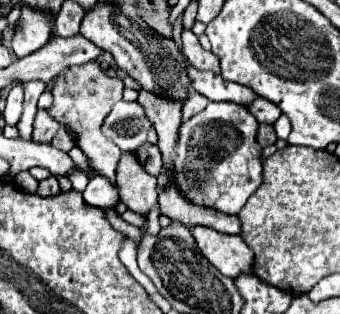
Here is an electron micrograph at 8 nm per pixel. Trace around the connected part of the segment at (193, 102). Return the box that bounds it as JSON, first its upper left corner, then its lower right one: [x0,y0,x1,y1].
[183,91,209,121]

